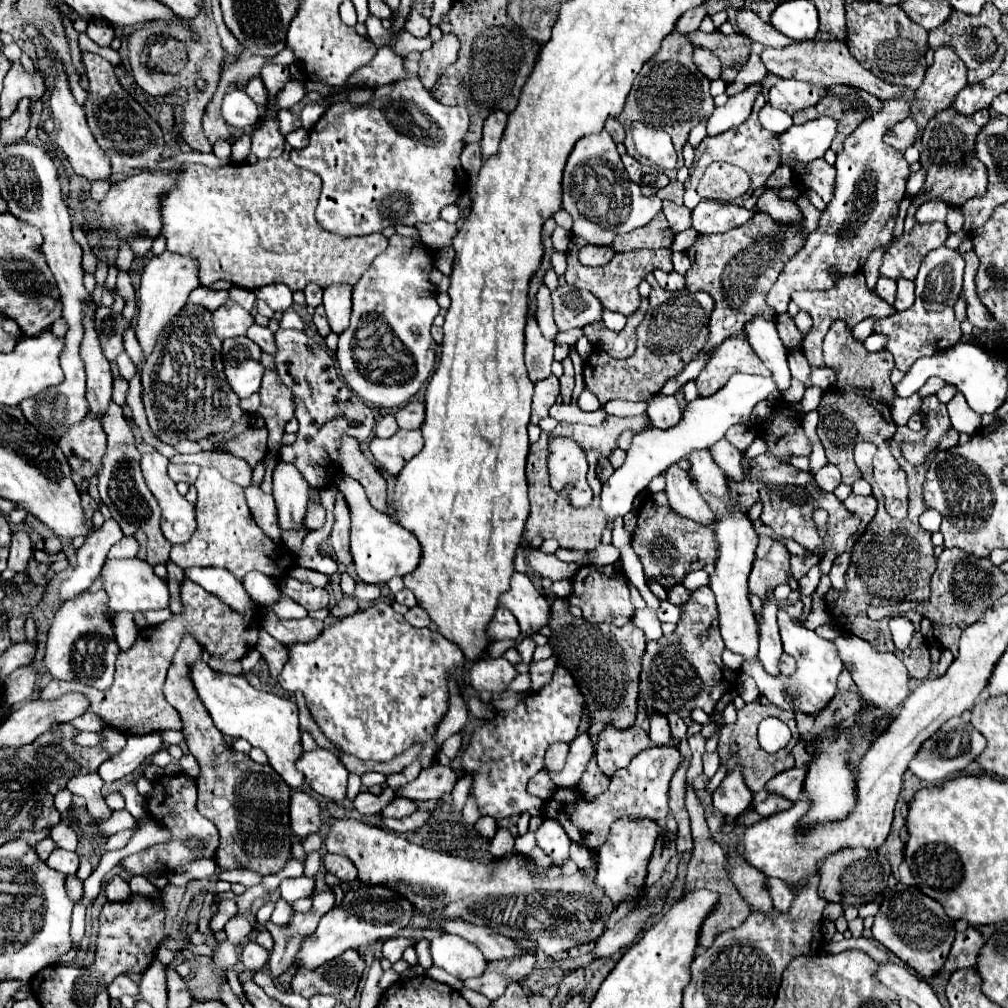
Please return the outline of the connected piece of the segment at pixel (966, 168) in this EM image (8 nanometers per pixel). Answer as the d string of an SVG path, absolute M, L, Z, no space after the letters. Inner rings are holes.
M945 109L937 113L925 127L921 145L921 167L927 171L927 179L919 195L913 199L913 205L919 207L925 201L941 199L947 205L959 207L971 197L983 195L987 189L987 167L975 155L975 139L989 121L989 111L977 111L975 115L959 115L955 109Z

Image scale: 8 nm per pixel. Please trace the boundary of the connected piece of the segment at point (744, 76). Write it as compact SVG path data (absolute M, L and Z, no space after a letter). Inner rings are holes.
M751 43L751 55L749 55L749 61L743 65L743 69L737 73L735 81L727 85L727 95L733 97L735 93L741 93L745 91L751 83L757 83L757 81L765 81L771 77L771 73L767 71L767 67L763 67L761 59L759 59L759 51L763 51L761 43Z

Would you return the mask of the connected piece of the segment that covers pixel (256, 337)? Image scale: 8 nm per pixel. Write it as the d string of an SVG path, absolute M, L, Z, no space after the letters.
M253 323L249 329L247 329L247 337L257 343L265 353L271 353L275 355L275 339L273 339L273 333L269 331L269 327L261 327L257 323Z

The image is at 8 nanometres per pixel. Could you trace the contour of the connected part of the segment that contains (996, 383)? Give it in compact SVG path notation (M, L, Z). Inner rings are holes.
M957 343L953 347L949 347L947 351L939 351L931 357L921 357L913 363L911 371L907 371L907 375L903 377L903 381L899 385L895 385L895 393L897 397L909 397L913 395L917 389L921 389L925 385L925 381L929 377L941 377L947 383L955 385L967 399L969 407L983 415L983 413L993 413L997 407L1001 407L1001 403L1005 401L1007 395L1007 361L997 361L991 357L989 351L983 351L981 347L969 345L969 343Z

